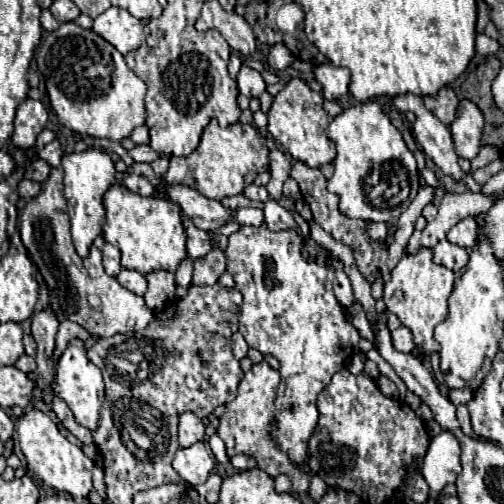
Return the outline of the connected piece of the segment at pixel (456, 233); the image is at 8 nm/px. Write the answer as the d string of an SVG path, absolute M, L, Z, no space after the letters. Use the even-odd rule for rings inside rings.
M464 218L448 232L448 240L456 246L462 246L462 248L470 250L476 244L476 232L478 232L476 220L474 218Z

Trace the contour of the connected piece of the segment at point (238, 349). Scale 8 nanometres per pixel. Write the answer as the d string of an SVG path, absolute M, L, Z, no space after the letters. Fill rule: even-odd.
M236 332L236 334L232 336L232 350L234 350L234 358L236 358L236 360L242 360L242 358L248 354L248 350L250 350L250 346L248 346L246 340L240 336L240 332Z

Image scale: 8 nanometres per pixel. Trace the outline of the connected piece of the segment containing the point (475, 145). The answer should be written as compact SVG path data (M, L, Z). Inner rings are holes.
M462 100L456 108L456 120L450 124L456 154L460 158L474 158L480 150L484 118L478 106L470 100Z

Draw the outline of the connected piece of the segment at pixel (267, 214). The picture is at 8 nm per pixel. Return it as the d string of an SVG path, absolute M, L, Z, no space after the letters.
M266 200L264 202L264 220L268 224L268 228L272 230L284 230L284 228L294 228L294 218L290 216L290 212L280 206L276 200Z

